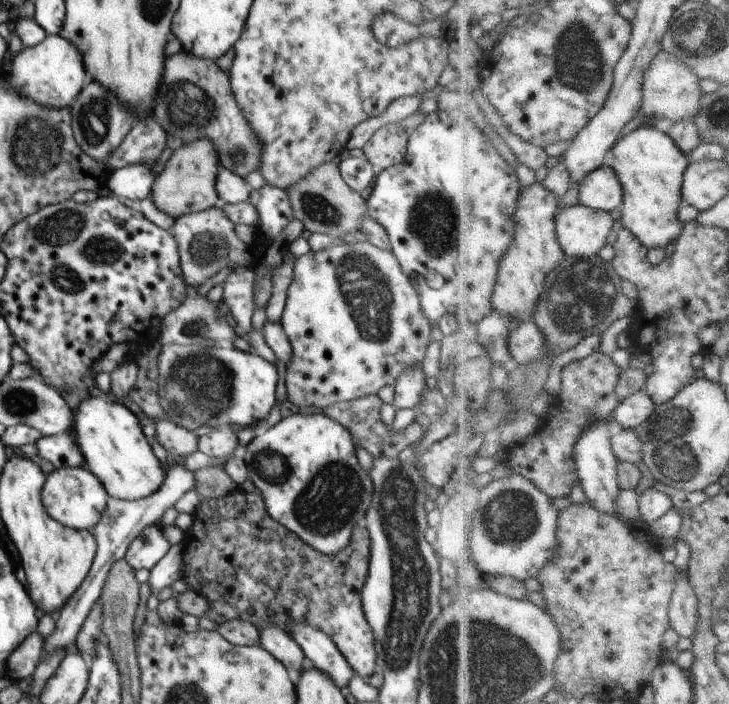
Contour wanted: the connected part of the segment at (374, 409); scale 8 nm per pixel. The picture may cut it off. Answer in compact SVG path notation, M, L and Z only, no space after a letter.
M369 395L349 402L331 405L325 409L324 414L337 421L341 426L344 426L351 433L351 436L357 438L361 446L374 458L380 456L398 458L400 452L407 446L413 445L414 442L418 444L423 438L425 421L415 420L407 430L396 433L394 430L390 430L390 427L386 426L381 420L380 408L382 404L383 401L377 395Z

